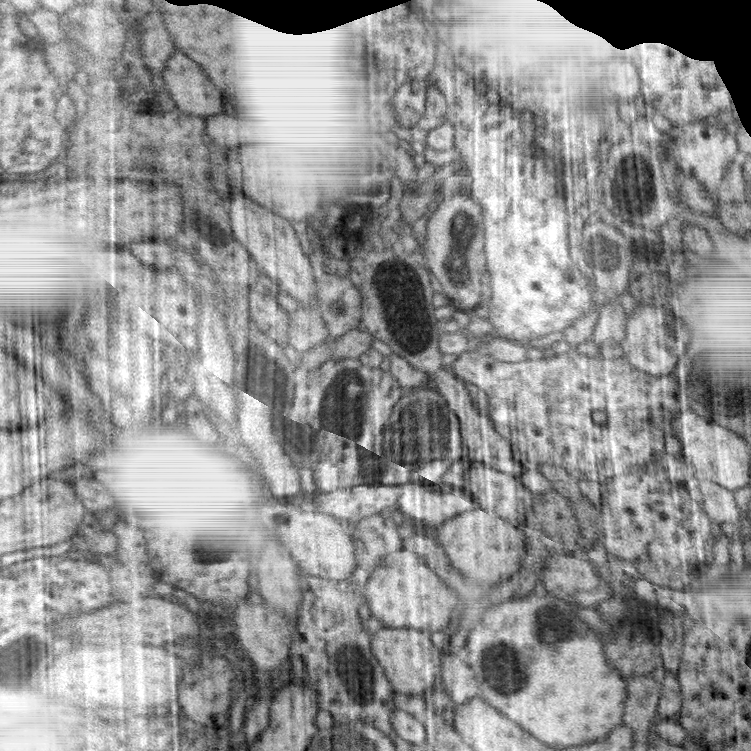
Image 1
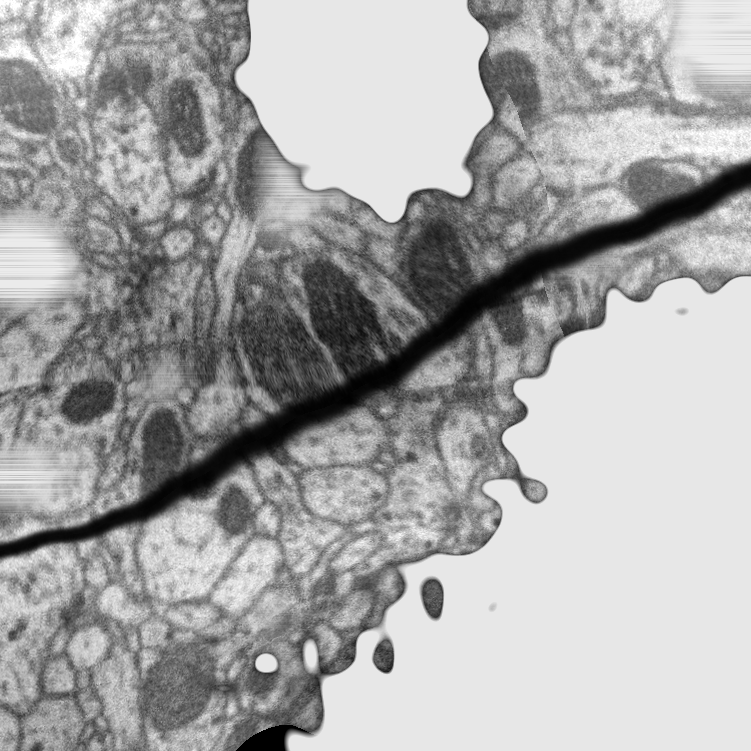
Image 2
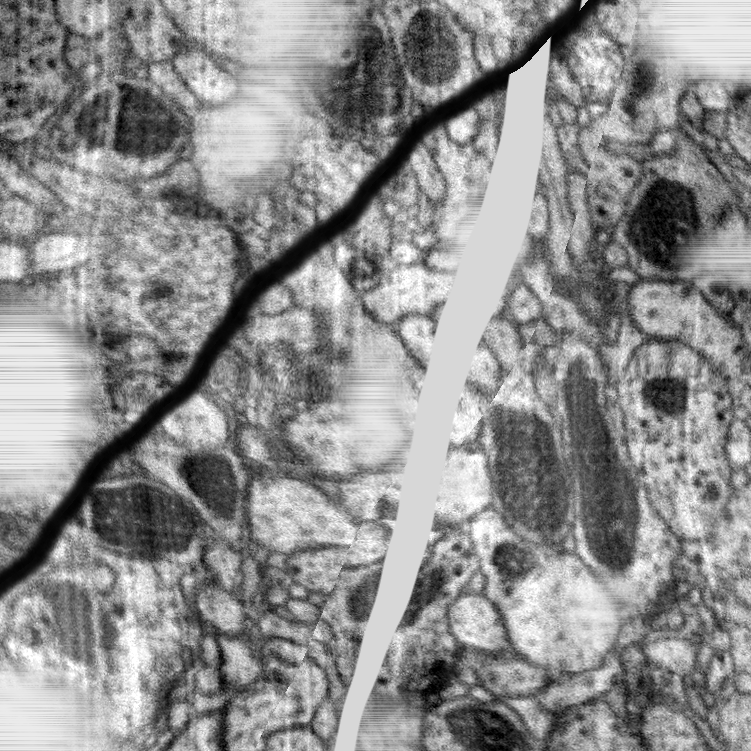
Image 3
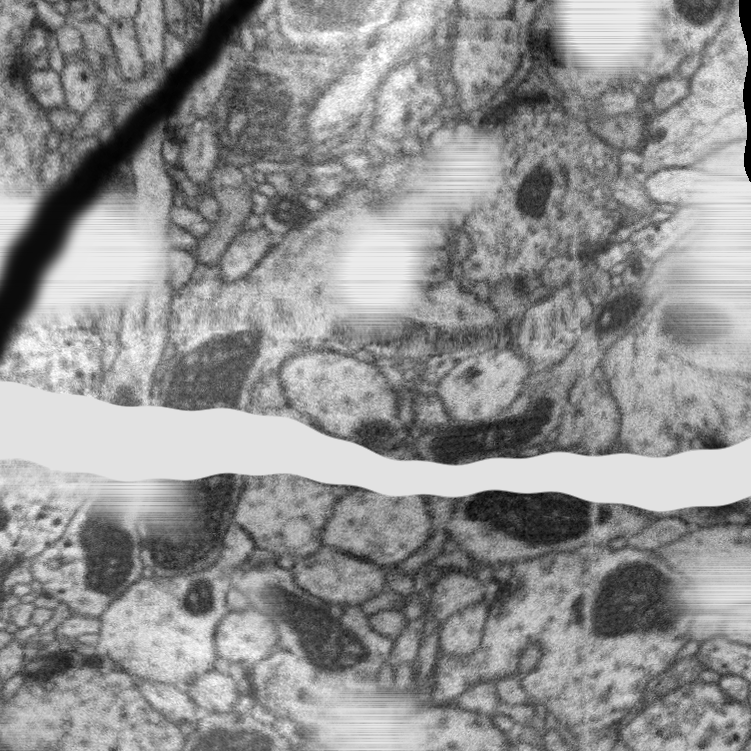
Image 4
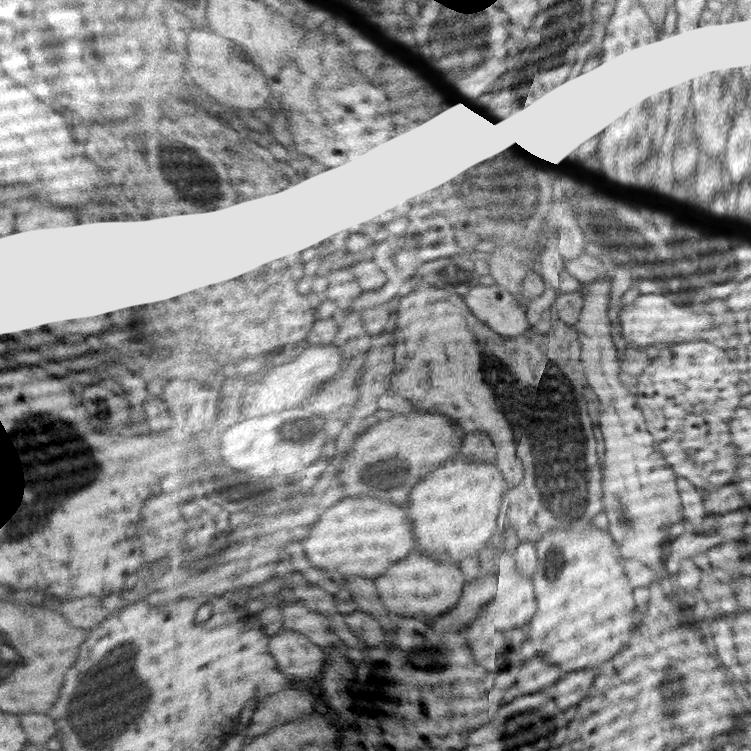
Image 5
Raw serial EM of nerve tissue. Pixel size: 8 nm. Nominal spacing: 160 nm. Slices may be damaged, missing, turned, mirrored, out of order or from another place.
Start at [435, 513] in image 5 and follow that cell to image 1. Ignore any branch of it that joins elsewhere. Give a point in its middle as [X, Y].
[486, 544]

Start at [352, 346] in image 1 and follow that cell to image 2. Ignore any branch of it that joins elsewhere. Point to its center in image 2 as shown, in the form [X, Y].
[335, 230]

